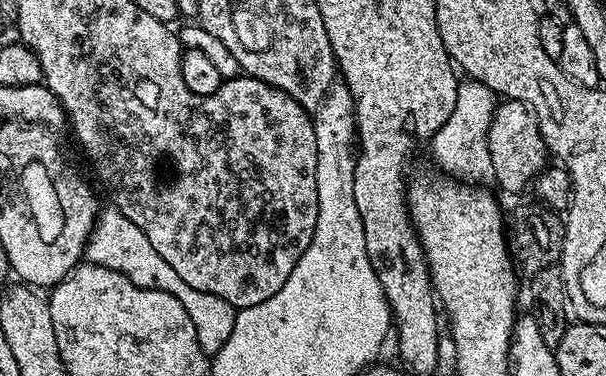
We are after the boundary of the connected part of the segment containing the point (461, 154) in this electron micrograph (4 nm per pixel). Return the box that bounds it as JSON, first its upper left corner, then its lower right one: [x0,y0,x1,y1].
[429,81,497,184]

